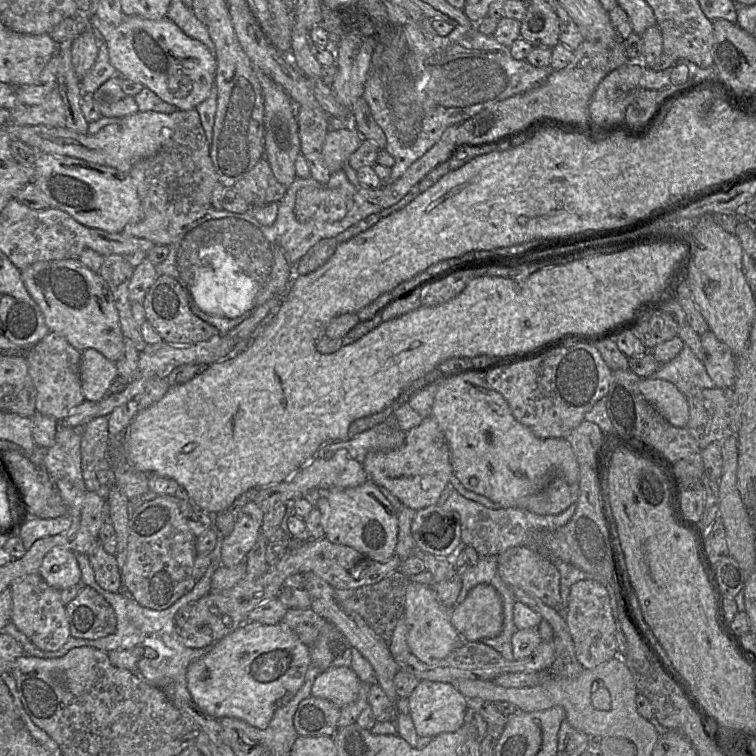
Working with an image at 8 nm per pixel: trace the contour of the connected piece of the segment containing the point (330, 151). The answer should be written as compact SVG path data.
M355 128L330 129L323 145L323 158L329 171L341 170L363 140Z

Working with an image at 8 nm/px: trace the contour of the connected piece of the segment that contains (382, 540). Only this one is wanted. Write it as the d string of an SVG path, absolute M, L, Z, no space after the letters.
M367 479L353 488L331 488L324 491L330 504L330 516L324 537L334 544L346 545L371 560L384 563L395 555L398 516L379 486Z

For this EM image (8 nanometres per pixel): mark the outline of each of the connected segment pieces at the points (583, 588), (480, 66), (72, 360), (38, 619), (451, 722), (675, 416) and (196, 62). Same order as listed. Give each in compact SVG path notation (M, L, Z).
M580 580L570 587L564 618L575 647L575 655L584 669L594 668L614 657L617 644L609 593L598 581Z
M427 18L406 24L403 28L408 44L407 54L400 64L393 66L395 70L378 63L374 65L362 95L370 107L374 120L386 136L385 151L395 160L390 177L384 183L394 183L401 178L416 160L439 141L448 127L459 125L509 97L541 86L553 71L551 67L538 68L526 60L516 60L511 56L509 47L497 42L492 35L486 36L474 30L467 31L470 29L463 26L456 26L445 37L435 32L431 20Z
M49 332L25 352L29 375L37 391L36 412L63 420L74 407L84 402L80 375L82 352L62 335Z
M39 574L20 577L9 588L12 596L11 622L40 650L59 650L71 636L60 590L49 586Z
M420 681L408 697L409 714L419 737L434 738L442 733L457 731L465 721L467 698L451 683Z
M642 378L639 390L671 425L686 428L689 420L689 406L686 396L670 381Z
M90 16L92 29L107 45L109 61L117 75L153 91L179 111L196 109L215 85L216 58L201 42L188 37L167 17L148 20L140 16L124 17L118 26Z

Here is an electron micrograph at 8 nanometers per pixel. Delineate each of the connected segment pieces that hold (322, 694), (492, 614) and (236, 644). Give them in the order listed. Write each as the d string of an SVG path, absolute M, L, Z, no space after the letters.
M336 667L322 671L316 677L311 695L342 708L356 699L359 688L360 680L350 667Z
M486 583L474 586L464 600L452 607L451 624L464 641L497 637L503 627L502 600Z
M244 622L235 631L212 644L208 653L188 666L186 680L192 701L216 719L233 717L260 730L265 730L274 712L286 705L299 691L311 666L310 647L302 643L295 632L282 622L274 625Z

